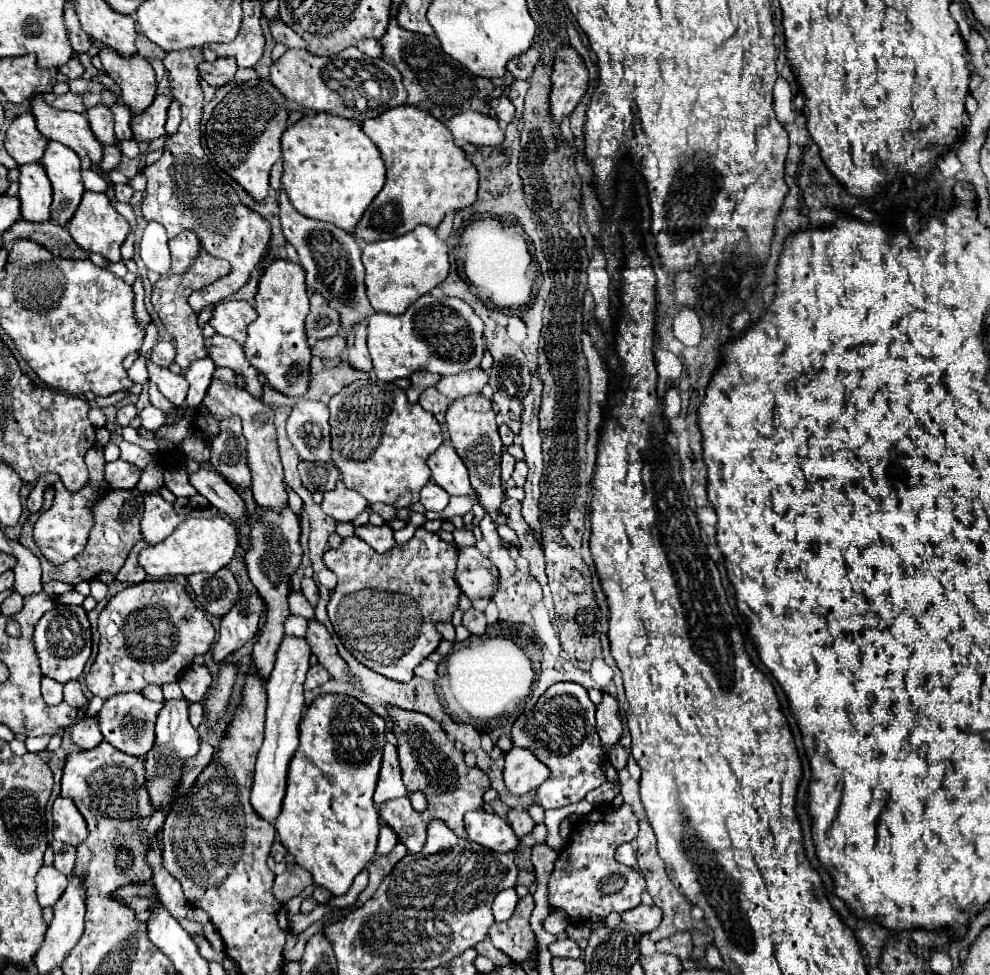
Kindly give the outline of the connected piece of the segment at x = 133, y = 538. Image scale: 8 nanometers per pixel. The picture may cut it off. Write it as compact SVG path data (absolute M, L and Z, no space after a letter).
M131 489L131 491L109 491L109 493L105 493L103 499L99 499L99 501L93 503L95 525L89 531L89 539L87 539L85 549L77 557L73 557L71 561L67 561L63 565L53 565L45 557L41 559L39 547L33 543L33 525L35 525L37 519L27 519L25 521L25 525L21 529L19 543L39 557L41 567L43 567L43 583L47 583L47 581L63 581L67 585L77 585L83 579L93 579L101 571L109 571L109 573L115 575L123 567L123 563L125 563L131 547L137 541L141 541L141 531L139 531L141 505L143 505L143 497L141 497L141 493L137 489Z

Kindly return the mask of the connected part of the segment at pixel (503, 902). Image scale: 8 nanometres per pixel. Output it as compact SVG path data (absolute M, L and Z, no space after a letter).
M505 889L501 891L495 901L493 901L493 915L495 915L495 921L507 921L511 915L513 915L513 909L517 905L517 893L515 889Z

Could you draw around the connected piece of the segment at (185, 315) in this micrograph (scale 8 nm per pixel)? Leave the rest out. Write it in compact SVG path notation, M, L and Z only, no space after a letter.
M201 247L199 257L195 259L195 265L191 269L187 269L185 273L165 273L159 277L157 283L153 283L151 289L151 305L153 311L157 313L157 317L161 319L163 327L167 329L167 333L173 337L173 345L175 345L175 363L181 365L181 369L187 369L193 361L207 357L207 349L205 349L205 339L201 335L201 327L197 325L197 313L193 309L189 309L187 299L193 291L199 291L205 285L211 285L213 281L217 281L219 277L229 275L229 263L223 259L217 259L209 253L205 253L205 249Z

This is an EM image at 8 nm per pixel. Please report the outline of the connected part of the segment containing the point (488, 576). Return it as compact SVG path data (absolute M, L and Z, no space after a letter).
M461 547L455 581L471 601L491 599L493 591L497 591L499 573L477 547Z

